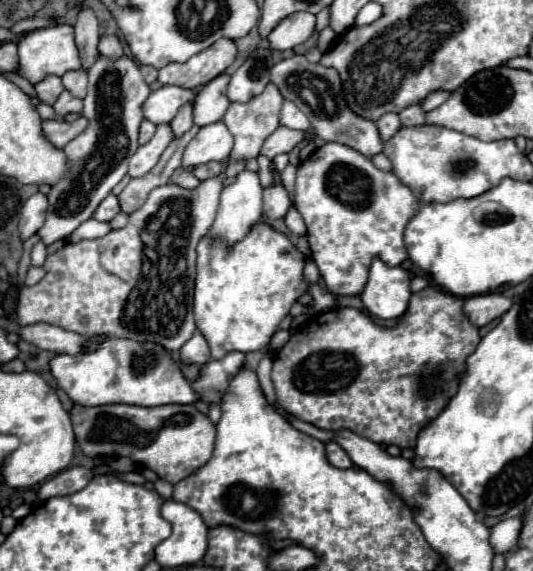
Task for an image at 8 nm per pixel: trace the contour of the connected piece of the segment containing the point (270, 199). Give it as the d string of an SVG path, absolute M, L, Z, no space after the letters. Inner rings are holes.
M275 171L275 177L277 177L277 185L263 191L263 215L265 215L267 221L283 219L285 213L289 211L289 207L291 207L289 195L279 181L279 171Z

